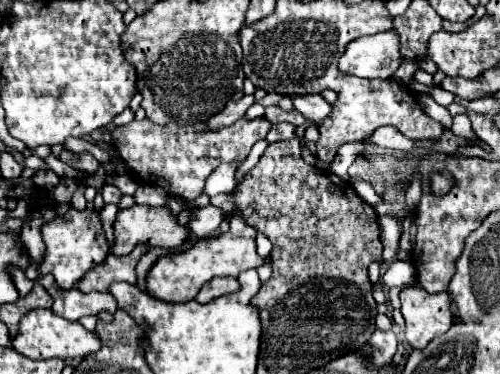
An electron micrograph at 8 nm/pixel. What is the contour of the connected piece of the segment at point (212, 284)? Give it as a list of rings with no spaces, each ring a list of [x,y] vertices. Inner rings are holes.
[[[222,276],[222,278],[214,278],[210,280],[206,286],[202,286],[202,290],[198,292],[196,300],[200,304],[206,304],[218,296],[224,296],[224,294],[230,294],[230,292],[236,292],[240,288],[238,280],[232,278],[232,276]]]

